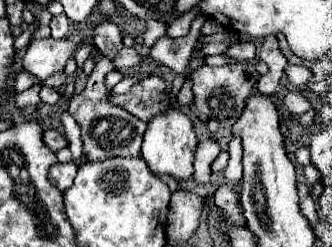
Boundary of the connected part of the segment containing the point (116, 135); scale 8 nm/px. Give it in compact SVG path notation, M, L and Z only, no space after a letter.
M100 55L96 59L95 68L89 74L87 86L79 96L71 98L71 116L81 128L83 140L83 156L89 162L99 162L105 158L139 158L141 156L141 140L147 130L143 120L137 120L133 114L125 112L125 108L115 106L109 102L109 90L105 86L104 78L114 69L111 60Z

